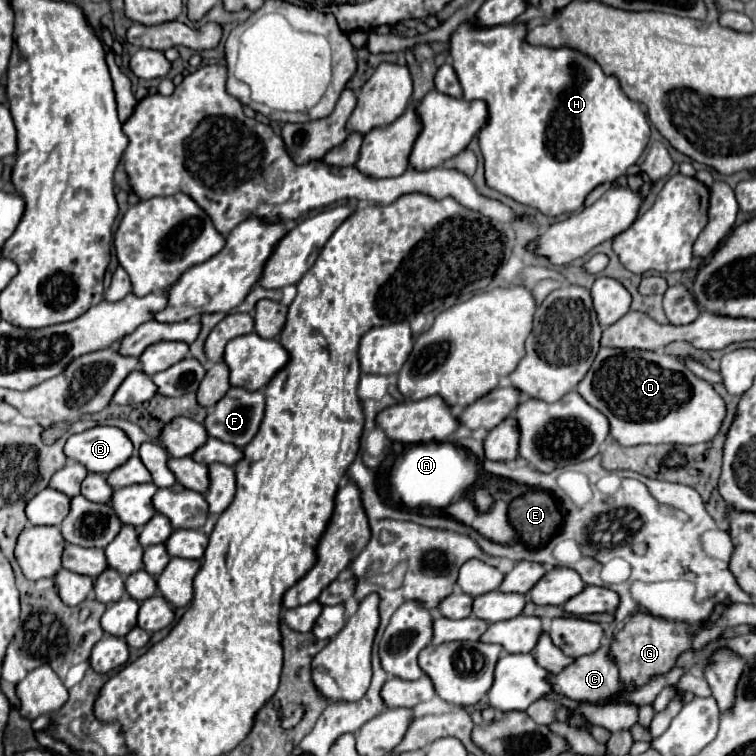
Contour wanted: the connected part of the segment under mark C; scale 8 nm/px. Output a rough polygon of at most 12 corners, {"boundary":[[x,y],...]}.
{"boundary":[[608,647],[548,677],[558,695],[604,705],[624,693]]}

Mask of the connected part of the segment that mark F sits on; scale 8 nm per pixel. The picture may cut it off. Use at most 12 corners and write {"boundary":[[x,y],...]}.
{"boundary":[[228,393],[206,415],[210,437],[246,447],[264,417],[264,393]]}

